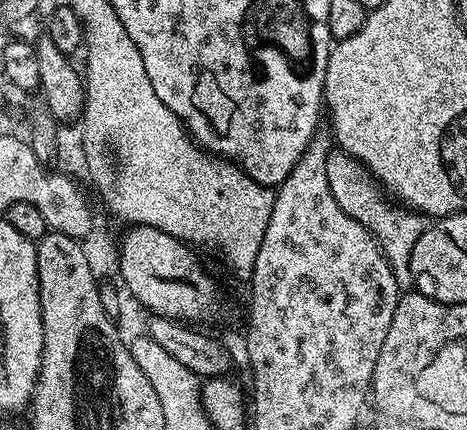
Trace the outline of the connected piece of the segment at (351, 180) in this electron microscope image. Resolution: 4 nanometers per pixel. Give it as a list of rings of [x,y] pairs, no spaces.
[[[334,150],[328,156],[326,178],[330,178],[330,190],[342,206],[342,210],[346,210],[350,218],[362,222],[362,226],[366,226],[372,237],[379,242],[398,283],[402,286],[411,285],[412,272],[408,268],[410,254],[414,254],[414,242],[422,238],[426,227],[425,217],[389,199],[384,189],[372,177],[372,173],[360,161],[342,151]]]

